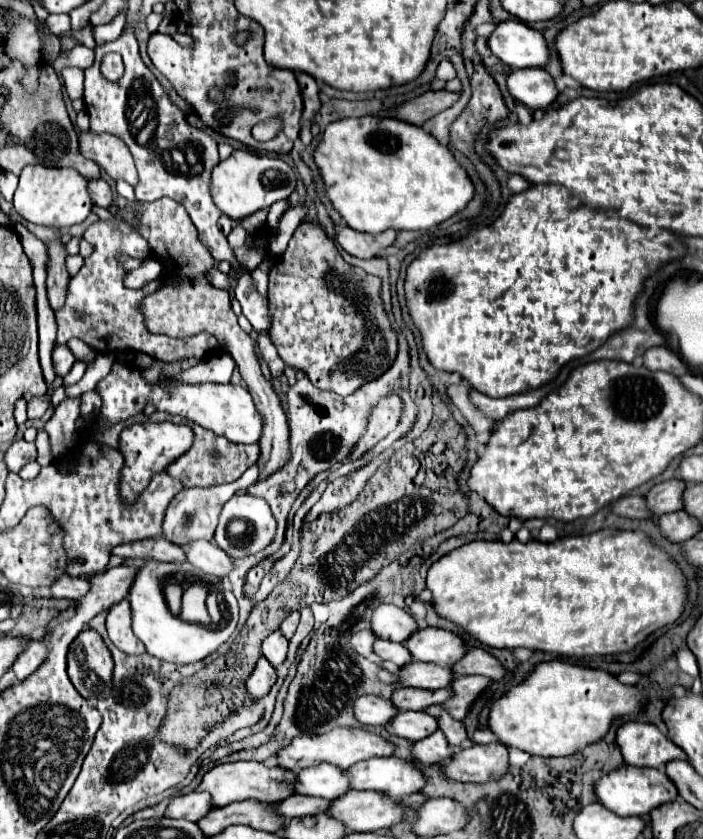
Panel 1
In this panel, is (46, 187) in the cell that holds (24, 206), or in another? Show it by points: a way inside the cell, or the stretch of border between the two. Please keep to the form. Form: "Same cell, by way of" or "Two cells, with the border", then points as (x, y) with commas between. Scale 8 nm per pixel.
Same cell, by way of (38, 198)

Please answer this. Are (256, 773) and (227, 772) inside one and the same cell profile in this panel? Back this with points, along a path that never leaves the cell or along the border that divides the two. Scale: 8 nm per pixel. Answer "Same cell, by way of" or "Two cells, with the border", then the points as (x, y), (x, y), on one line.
Same cell, by way of (243, 769)

